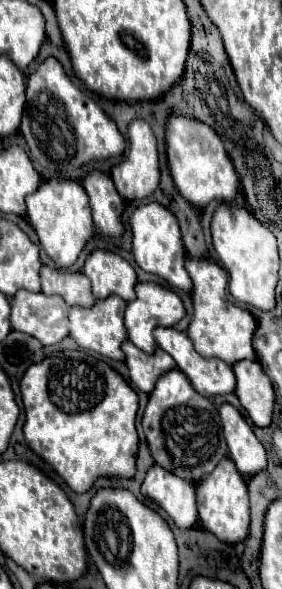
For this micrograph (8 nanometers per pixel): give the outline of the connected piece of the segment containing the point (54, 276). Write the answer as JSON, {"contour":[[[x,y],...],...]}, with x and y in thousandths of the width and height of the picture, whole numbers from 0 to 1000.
{"contour":[[[181,452],[145,455],[145,496],[216,503],[245,520],[330,520],[337,503],[323,479],[287,462],[202,458]]]}

